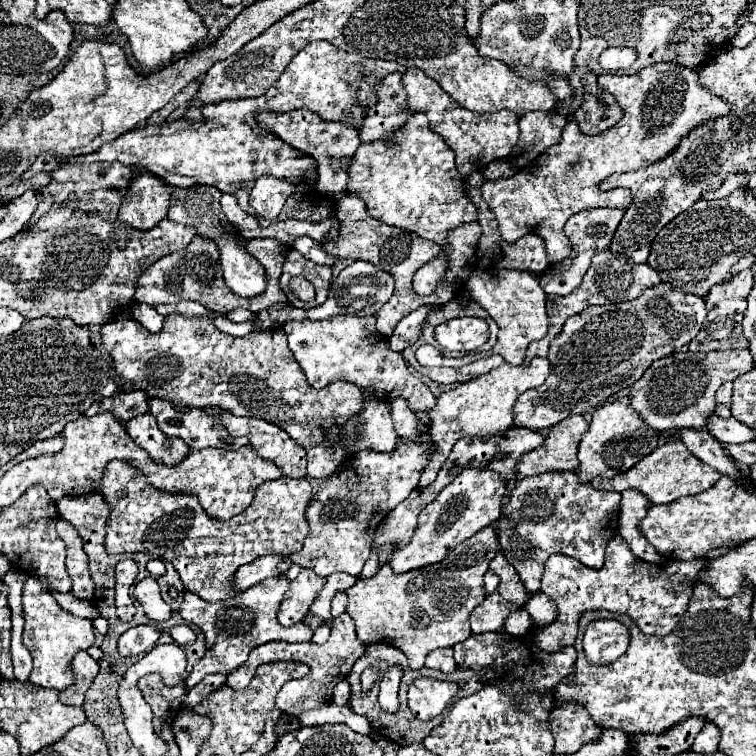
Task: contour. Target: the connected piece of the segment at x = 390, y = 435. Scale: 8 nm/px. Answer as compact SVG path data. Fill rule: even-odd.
M374 395L364 397L364 409L356 413L356 417L350 417L344 425L344 451L348 455L354 455L356 451L380 451L380 453L392 453L396 451L398 437L392 427L390 411L386 403L380 403Z

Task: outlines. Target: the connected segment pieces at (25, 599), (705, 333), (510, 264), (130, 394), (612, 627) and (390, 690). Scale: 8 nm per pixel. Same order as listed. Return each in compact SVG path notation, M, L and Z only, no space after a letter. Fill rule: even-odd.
M30 577L24 583L24 593L22 593L22 617L24 617L24 633L22 633L22 643L30 651L34 659L34 669L30 673L30 683L36 683L40 687L52 687L52 689L66 689L72 685L74 675L70 671L70 661L72 657L94 645L94 625L90 619L76 617L68 611L64 611L56 599L42 589L38 577Z
M750 269L740 271L732 279L716 285L708 293L706 309L708 315L702 323L700 333L688 343L688 349L694 353L706 353L706 351L716 351L716 349L748 349L748 341L742 335L742 315L746 309L746 297L754 285L754 273Z
M480 171L472 173L470 177L466 177L466 193L468 197L472 199L472 203L478 207L480 211L480 225L482 225L482 237L478 241L478 249L480 249L480 255L490 255L494 259L494 267L498 265L500 269L515 269L521 271L534 271L534 273L544 273L549 267L547 254L545 251L544 241L538 237L538 235L524 235L518 243L514 245L508 245L508 243L502 243L500 239L500 233L498 233L498 225L496 225L496 219L492 215L492 211L488 209L488 205L484 203L484 199L480 197L480 185L482 185L484 177Z
M122 391L118 395L106 397L102 401L92 403L92 407L88 407L86 415L96 415L96 413L104 413L110 411L116 419L120 419L122 423L130 421L132 417L144 415L148 411L148 403L146 403L146 395L144 391Z
M592 621L584 633L584 653L588 663L606 665L628 649L628 629L618 621Z
M390 667L386 669L384 673L384 679L380 683L380 693L378 693L378 699L380 699L380 707L388 713L396 713L400 703L398 703L398 687L400 687L400 679L402 679L402 669L398 667Z

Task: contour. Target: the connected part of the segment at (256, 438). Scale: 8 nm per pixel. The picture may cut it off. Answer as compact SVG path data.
M208 407L208 411L210 413L218 413L224 419L224 425L226 425L226 429L228 429L230 435L234 435L234 437L248 437L250 445L254 445L254 451L262 459L268 459L268 461L276 463L276 467L280 467L286 477L290 477L290 479L302 479L302 477L306 477L306 451L284 429L280 429L280 427L276 427L276 425L264 421L264 419L234 417L228 411L218 409L218 407Z

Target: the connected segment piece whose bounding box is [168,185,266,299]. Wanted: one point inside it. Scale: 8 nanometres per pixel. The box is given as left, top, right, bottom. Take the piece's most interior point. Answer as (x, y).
(199, 206)

